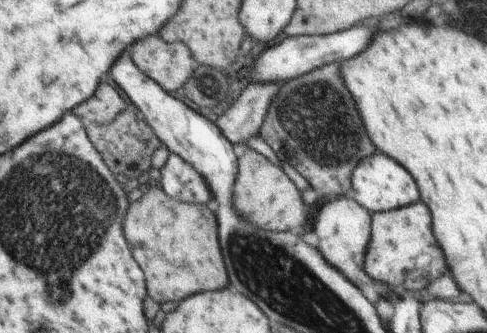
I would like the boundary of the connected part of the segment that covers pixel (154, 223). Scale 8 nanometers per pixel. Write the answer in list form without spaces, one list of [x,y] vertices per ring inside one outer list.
[[[160,186],[149,187],[144,191],[141,198],[131,202],[124,216],[122,228],[124,236],[134,257],[140,265],[142,272],[146,274],[148,282],[147,294],[155,301],[182,300],[194,292],[204,290],[218,290],[228,284],[222,250],[218,244],[218,223],[217,218],[208,209],[206,204],[192,204],[179,201],[168,196]]]

